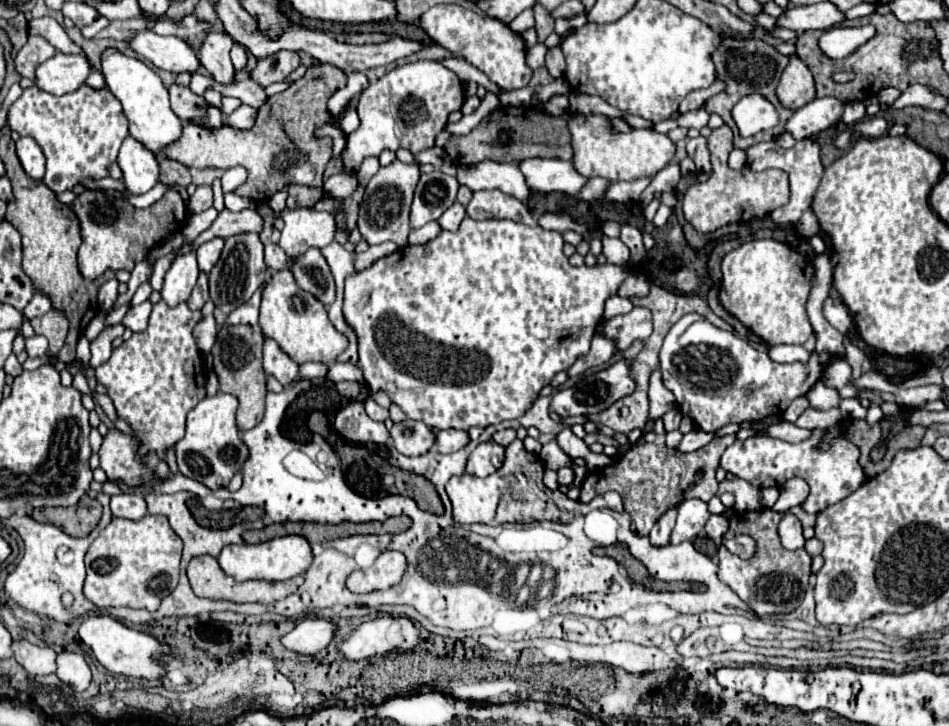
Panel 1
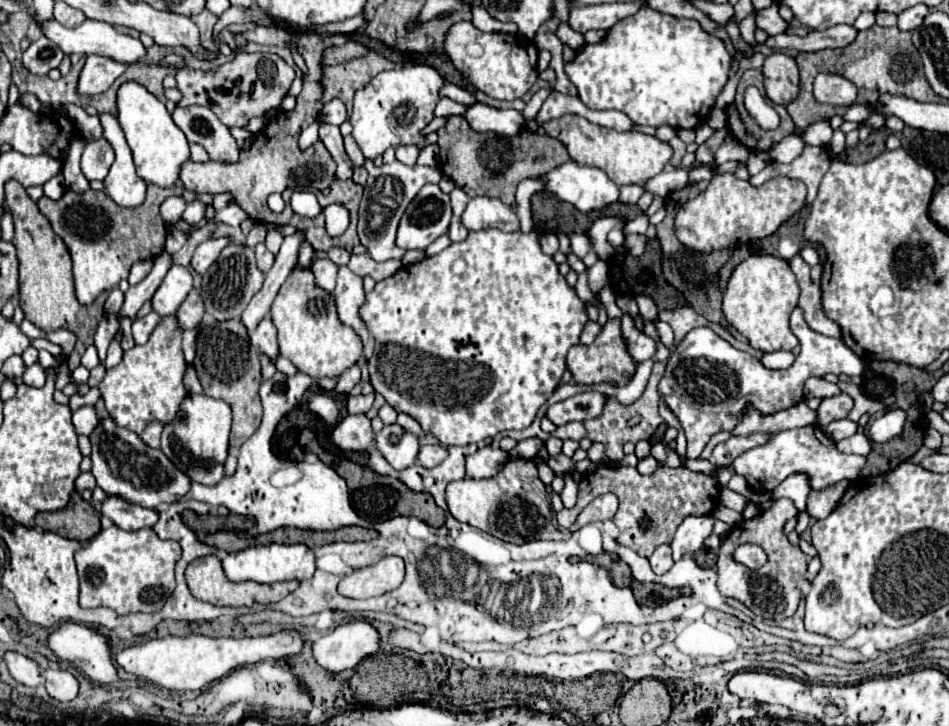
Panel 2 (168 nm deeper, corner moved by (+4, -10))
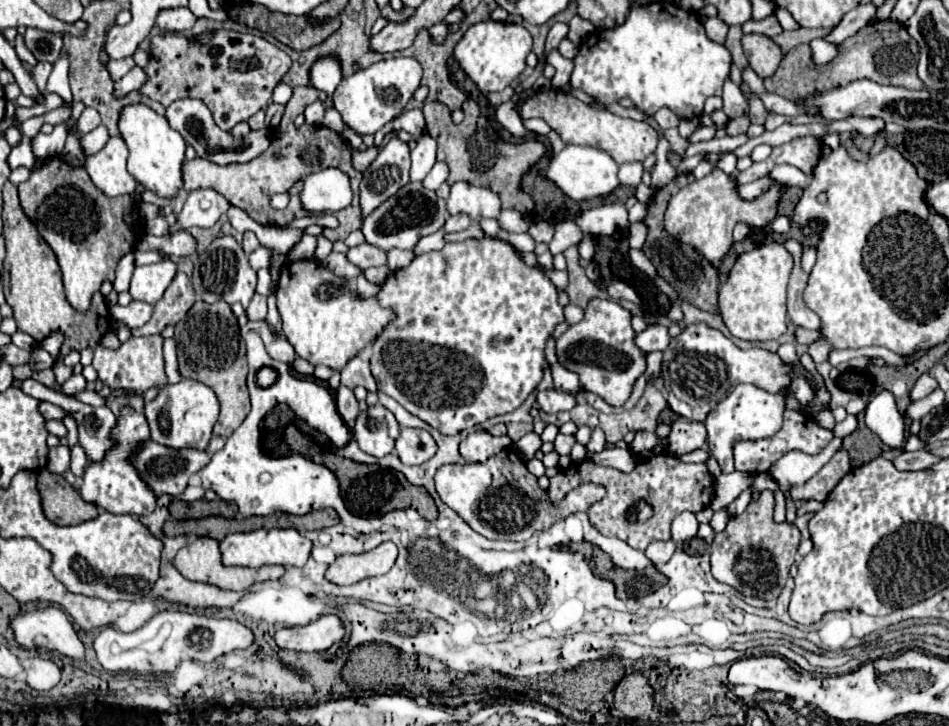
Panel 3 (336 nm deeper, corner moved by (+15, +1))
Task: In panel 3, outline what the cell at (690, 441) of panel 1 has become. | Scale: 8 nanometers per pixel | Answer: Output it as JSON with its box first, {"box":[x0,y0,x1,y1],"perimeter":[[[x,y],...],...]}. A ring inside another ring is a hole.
{"box":[588,447,636,471],"perimeter":[[[610,447],[610,449],[604,449],[602,453],[598,455],[588,455],[588,459],[592,459],[594,463],[600,463],[600,465],[608,465],[608,467],[614,467],[618,471],[632,471],[636,467],[636,457],[630,455],[628,449],[622,449],[622,447]]]}

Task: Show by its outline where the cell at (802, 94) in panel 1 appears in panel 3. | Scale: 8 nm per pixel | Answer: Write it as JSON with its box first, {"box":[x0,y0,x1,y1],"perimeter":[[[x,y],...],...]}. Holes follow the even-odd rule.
{"box":[742,35,782,79],"perimeter":[[[744,35],[742,47],[748,57],[750,67],[756,71],[760,79],[768,79],[776,73],[776,67],[780,65],[782,51],[780,47],[766,35]]]}

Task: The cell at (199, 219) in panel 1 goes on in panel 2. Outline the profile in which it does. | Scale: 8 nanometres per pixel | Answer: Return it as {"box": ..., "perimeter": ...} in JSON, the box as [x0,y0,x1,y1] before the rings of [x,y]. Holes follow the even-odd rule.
{"box":[151,264,193,316],"perimeter":[[[173,264],[169,268],[167,276],[163,278],[163,282],[159,284],[159,288],[155,290],[153,298],[151,298],[153,310],[157,314],[161,314],[161,316],[175,314],[175,310],[179,308],[183,298],[187,298],[191,288],[193,288],[191,272],[187,268],[183,268],[183,266]]]}

